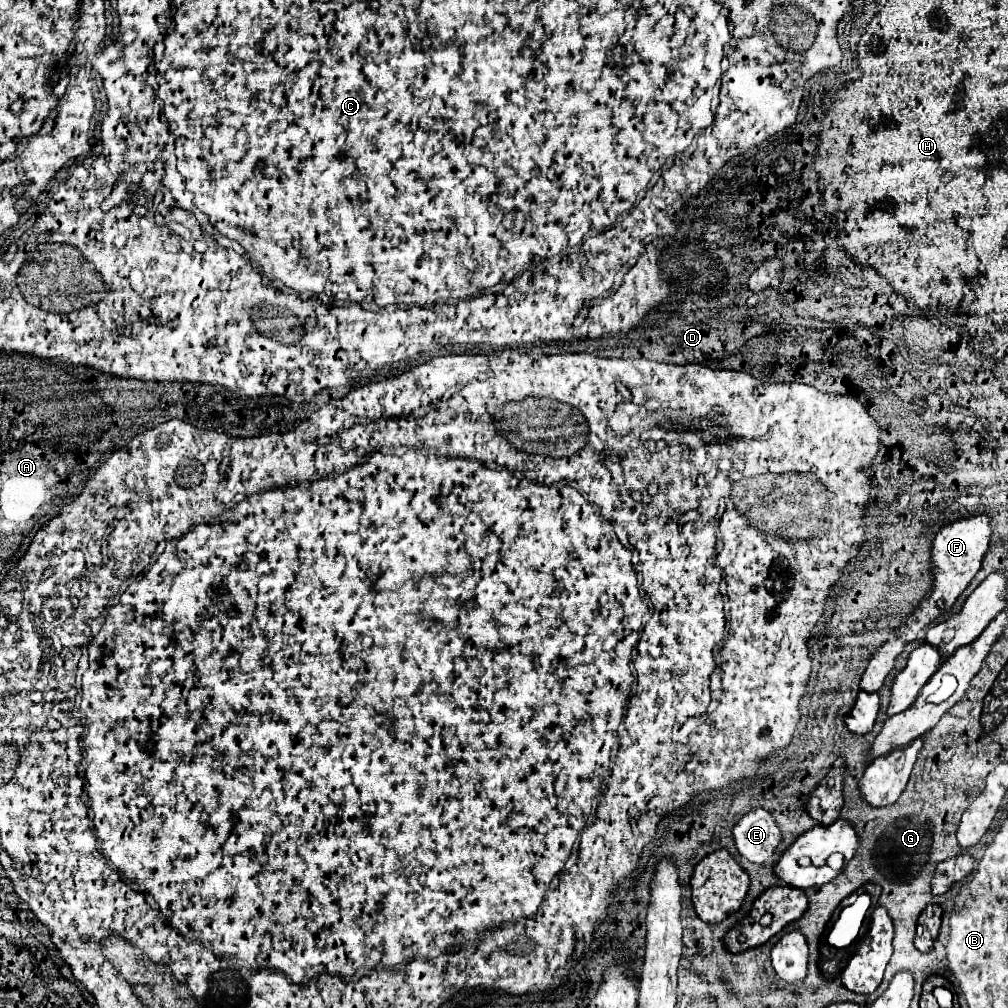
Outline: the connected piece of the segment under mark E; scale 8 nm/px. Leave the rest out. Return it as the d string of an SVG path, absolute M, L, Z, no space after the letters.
M766 809L746 813L732 829L734 845L742 857L752 863L764 863L774 855L782 835Z

